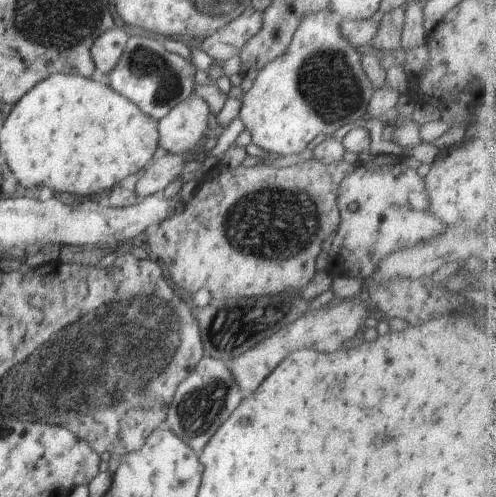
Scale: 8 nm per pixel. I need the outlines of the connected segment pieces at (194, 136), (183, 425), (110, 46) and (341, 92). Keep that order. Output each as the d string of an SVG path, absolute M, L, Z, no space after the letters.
M188 96L158 120L159 146L170 154L187 157L205 137L209 113L208 104L200 96Z
M204 358L188 376L188 380L184 380L176 390L164 426L182 438L192 450L200 453L220 424L228 420L232 410L240 404L240 394L242 392L232 378L228 363L216 358Z
M115 27L111 30L102 32L94 42L90 53L92 60L94 60L95 69L100 74L108 75L110 70L118 63L124 48L130 36L124 31L123 28Z
M331 11L304 14L288 50L258 72L252 88L243 95L239 117L252 136L251 144L282 157L300 154L312 141L335 136L355 125L368 110L376 88L360 64L362 55L340 34L340 19Z

